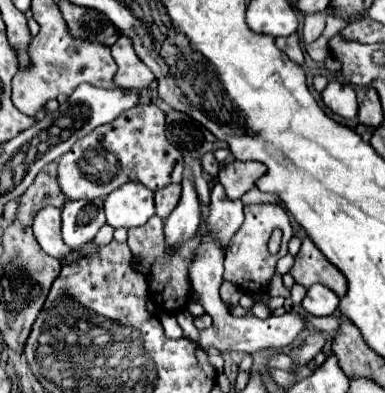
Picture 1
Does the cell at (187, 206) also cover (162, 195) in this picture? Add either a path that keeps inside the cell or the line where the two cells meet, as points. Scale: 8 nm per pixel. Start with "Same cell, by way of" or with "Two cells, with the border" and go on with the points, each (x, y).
Two cells, with the border (164, 220), (168, 218), (168, 215), (178, 205), (182, 190), (180, 184)

